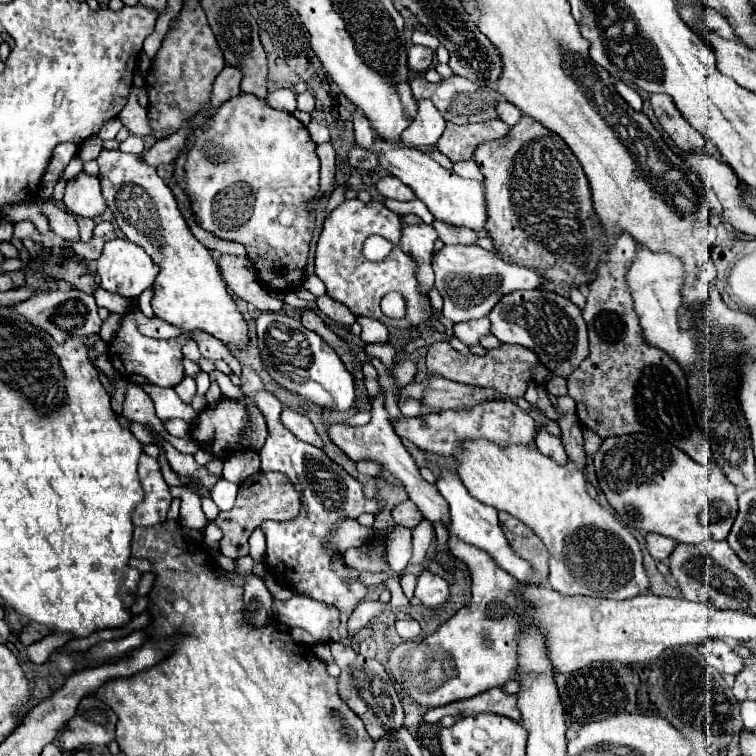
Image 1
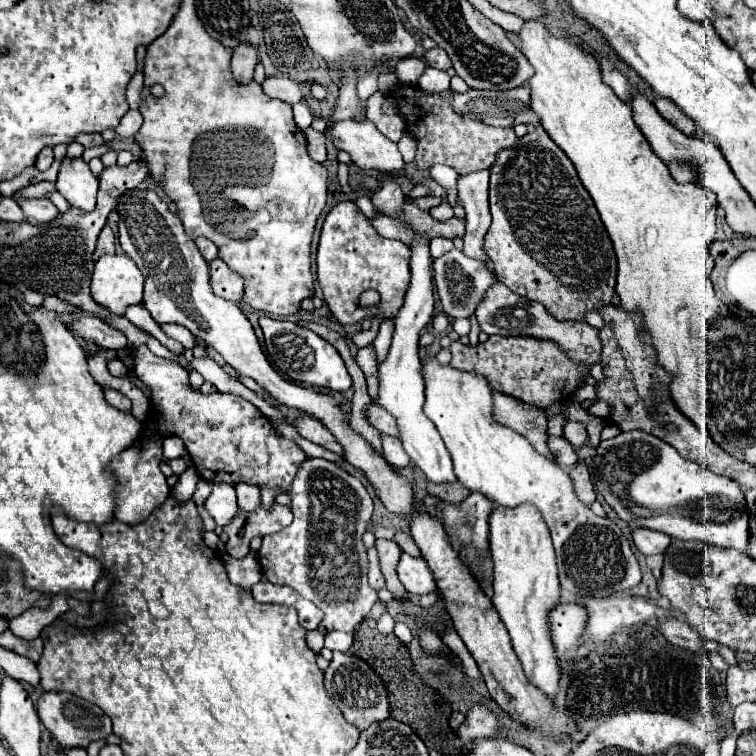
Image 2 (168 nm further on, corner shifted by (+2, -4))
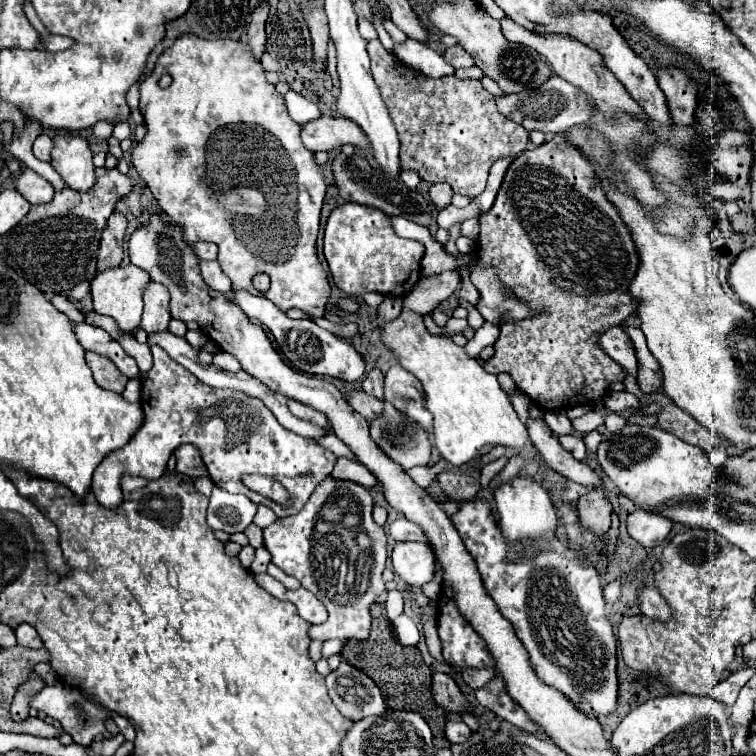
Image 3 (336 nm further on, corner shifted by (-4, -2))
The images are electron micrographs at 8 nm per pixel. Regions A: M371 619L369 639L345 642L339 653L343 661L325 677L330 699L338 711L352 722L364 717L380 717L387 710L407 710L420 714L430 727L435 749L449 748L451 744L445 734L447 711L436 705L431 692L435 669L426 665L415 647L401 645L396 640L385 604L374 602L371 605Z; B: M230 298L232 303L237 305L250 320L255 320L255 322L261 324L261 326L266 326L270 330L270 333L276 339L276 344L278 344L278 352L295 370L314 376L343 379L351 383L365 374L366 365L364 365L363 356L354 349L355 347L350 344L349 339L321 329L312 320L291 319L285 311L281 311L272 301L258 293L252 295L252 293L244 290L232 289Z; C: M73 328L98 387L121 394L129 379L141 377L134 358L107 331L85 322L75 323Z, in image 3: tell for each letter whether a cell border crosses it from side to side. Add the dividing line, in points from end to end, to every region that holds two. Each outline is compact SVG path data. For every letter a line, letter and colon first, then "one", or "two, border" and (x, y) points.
A: two, border (343, 661), (345, 660), (358, 667), (375, 682), (377, 688), (382, 693), (387, 709)
B: one
C: two, border (85, 350), (91, 350), (107, 356), (128, 379)

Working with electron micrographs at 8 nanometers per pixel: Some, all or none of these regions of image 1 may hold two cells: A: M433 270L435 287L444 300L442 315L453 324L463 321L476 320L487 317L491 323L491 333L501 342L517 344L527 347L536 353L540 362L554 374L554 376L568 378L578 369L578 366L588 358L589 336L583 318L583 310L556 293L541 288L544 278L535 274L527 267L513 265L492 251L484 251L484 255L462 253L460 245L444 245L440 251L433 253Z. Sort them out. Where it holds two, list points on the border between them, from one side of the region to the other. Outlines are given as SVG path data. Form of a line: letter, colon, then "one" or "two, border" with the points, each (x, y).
A: two, border (540, 288), (517, 289), (507, 292), (493, 306), (487, 316)

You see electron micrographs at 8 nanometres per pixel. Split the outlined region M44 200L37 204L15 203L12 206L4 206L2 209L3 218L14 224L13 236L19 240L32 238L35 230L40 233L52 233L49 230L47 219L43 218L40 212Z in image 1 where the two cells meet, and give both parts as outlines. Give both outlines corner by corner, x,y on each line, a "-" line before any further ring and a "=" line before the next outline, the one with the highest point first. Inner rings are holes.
40,200
37,204
27,204
27,202
23,202
15,203
12,206
4,206
2,209
2,217
13,224
28,219
33,222
37,231
50,234
52,232
49,230
47,219
43,218
40,212
42,203
44,203
44,200
=
28,219
14,224
13,236
19,240
32,238
35,232
35,225

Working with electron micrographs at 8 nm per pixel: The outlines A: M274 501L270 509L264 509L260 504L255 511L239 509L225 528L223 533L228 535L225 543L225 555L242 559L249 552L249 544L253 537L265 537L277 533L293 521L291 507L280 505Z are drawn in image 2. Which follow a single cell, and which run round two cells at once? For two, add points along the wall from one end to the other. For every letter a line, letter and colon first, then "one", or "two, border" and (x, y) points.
A: one

